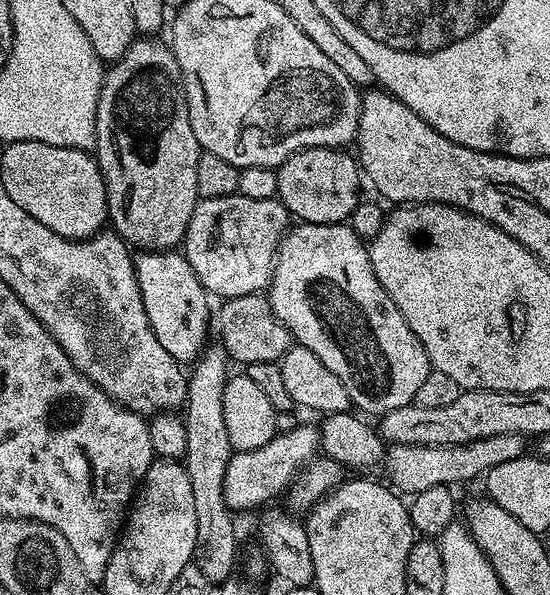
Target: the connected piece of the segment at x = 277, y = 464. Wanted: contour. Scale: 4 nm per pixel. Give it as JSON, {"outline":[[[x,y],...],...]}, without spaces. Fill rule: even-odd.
{"outline":[[[299,423],[295,431],[278,433],[276,437],[263,443],[263,447],[255,447],[255,451],[234,452],[227,463],[227,475],[223,475],[223,499],[226,507],[230,511],[257,508],[260,510],[276,502],[273,500],[288,490],[309,462],[318,456],[320,448],[320,428],[316,424]]]}

